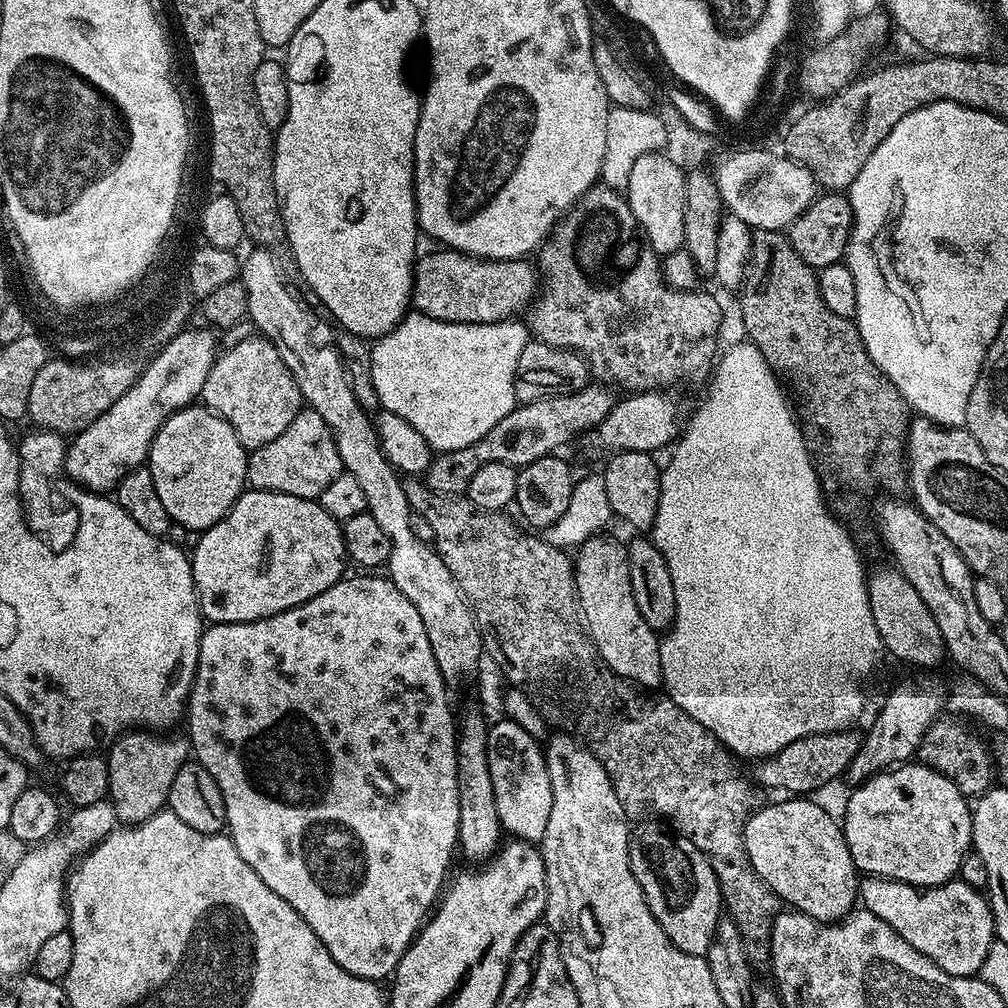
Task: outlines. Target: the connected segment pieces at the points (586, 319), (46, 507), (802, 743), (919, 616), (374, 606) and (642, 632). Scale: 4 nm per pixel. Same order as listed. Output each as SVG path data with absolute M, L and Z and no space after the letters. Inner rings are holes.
M603 182L586 189L557 219L555 228L538 249L539 256L543 288L526 316L535 339L555 348L579 352L597 381L617 389L628 388L624 390L632 394L668 390L671 384L700 380L704 375L705 379L709 375L718 356L720 304L708 292L672 288L667 284L661 257L642 239L628 201L619 191Z
M32 430L32 433L25 438L24 441L19 441L18 451L20 454L20 500L24 504L24 520L28 523L28 529L37 536L38 539L44 541L45 544L51 546L56 550L66 550L74 542L74 538L80 529L80 516L76 512L75 507L68 506L68 508L56 508L56 483L59 482L60 476L62 480L62 473L64 472L64 455L68 453L68 444L65 437L58 432L49 432L47 430Z
M856 730L804 736L798 742L790 742L790 746L786 746L778 754L755 761L753 768L756 769L750 772L750 776L761 789L781 788L784 791L781 793L784 794L816 794L812 792L826 787L831 780L847 773L861 743L861 733L856 733Z
M895 567L876 568L867 573L870 610L874 614L874 626L878 626L881 645L892 656L900 660L909 660L920 668L928 668L940 659L945 659L946 649L942 630L934 622L934 614L922 602L922 594L910 586L910 582Z
M356 575L360 576L341 578L330 590L322 590L322 594L285 612L254 622L205 627L200 636L196 677L186 705L186 736L195 759L210 770L210 778L214 778L218 790L222 790L227 835L232 837L238 854L246 858L254 874L258 874L278 898L286 898L286 902L302 914L310 930L314 930L320 944L330 950L334 962L338 962L342 970L363 980L384 982L395 973L402 954L412 945L433 911L449 875L452 855L458 852L458 724L448 705L449 685L444 683L438 670L434 650L430 650L430 638L426 638L426 626L422 626L422 618L418 610L414 610L410 598L383 575Z
M597 534L575 549L576 599L578 611L592 638L596 653L616 676L635 682L641 689L656 690L661 687L660 640L657 633L638 614L634 590L630 590L628 549L612 536Z

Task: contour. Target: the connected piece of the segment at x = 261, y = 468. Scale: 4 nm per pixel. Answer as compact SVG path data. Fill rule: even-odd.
M301 410L294 422L290 422L290 426L286 426L286 430L282 430L282 434L274 438L274 442L266 442L260 448L251 449L246 484L249 489L257 492L277 492L316 500L322 494L322 490L326 490L326 486L330 486L330 482L334 482L334 478L338 478L338 474L343 471L344 463L340 461L338 446L334 442L332 431L326 426L326 422L322 422L322 414Z

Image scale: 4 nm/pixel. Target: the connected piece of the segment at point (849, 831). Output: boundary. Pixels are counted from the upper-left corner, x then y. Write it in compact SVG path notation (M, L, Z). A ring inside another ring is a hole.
M905 762L876 773L851 790L852 797L842 815L842 827L857 873L914 884L921 890L946 884L959 873L960 863L972 848L972 808L950 778L925 764Z

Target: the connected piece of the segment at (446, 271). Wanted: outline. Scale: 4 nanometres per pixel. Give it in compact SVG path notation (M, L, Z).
M436 251L423 253L412 269L411 307L423 316L455 324L493 324L519 317L537 295L538 268L527 259L482 260L464 252Z

